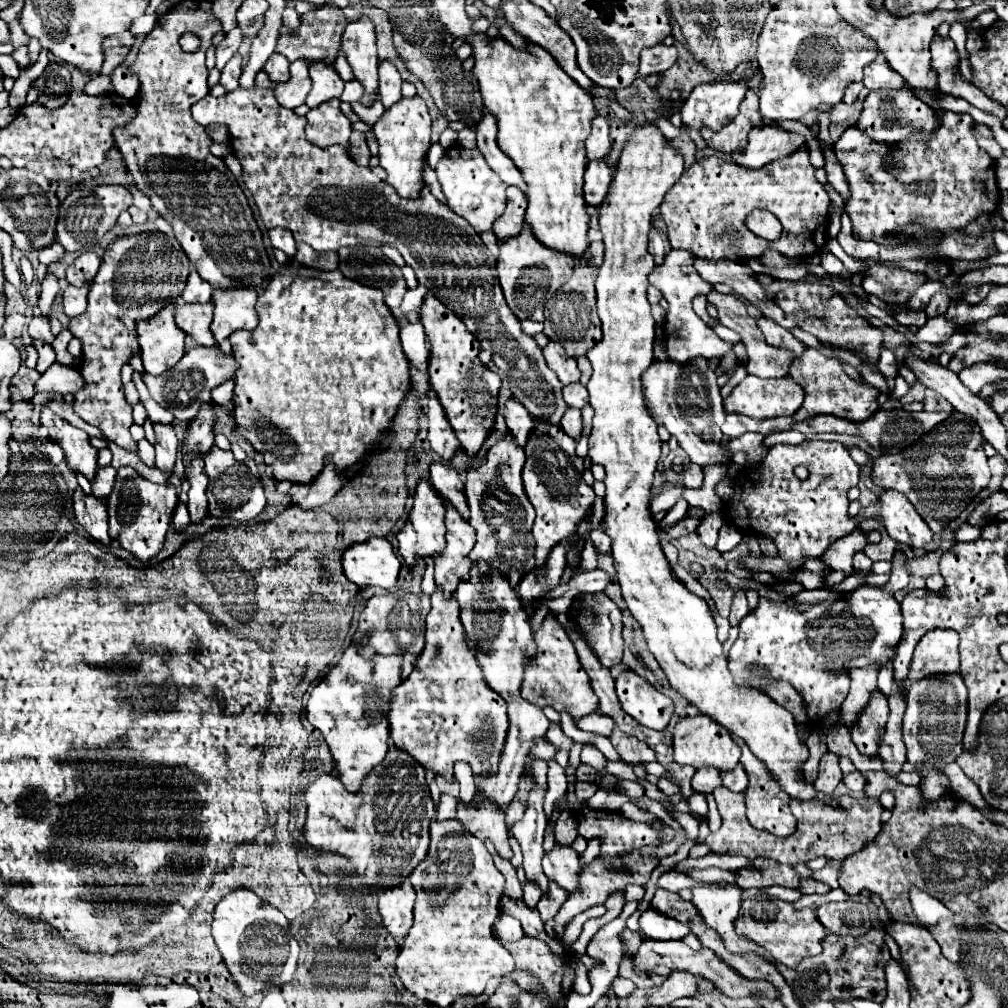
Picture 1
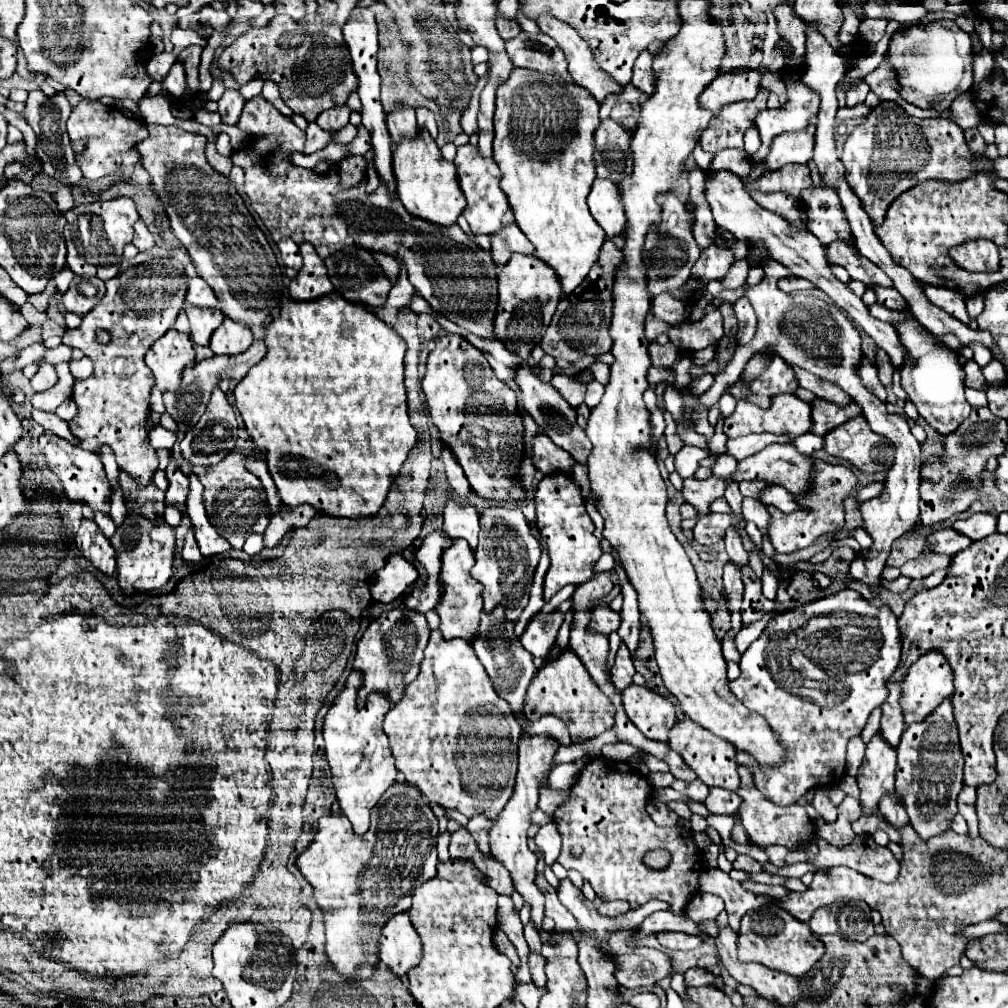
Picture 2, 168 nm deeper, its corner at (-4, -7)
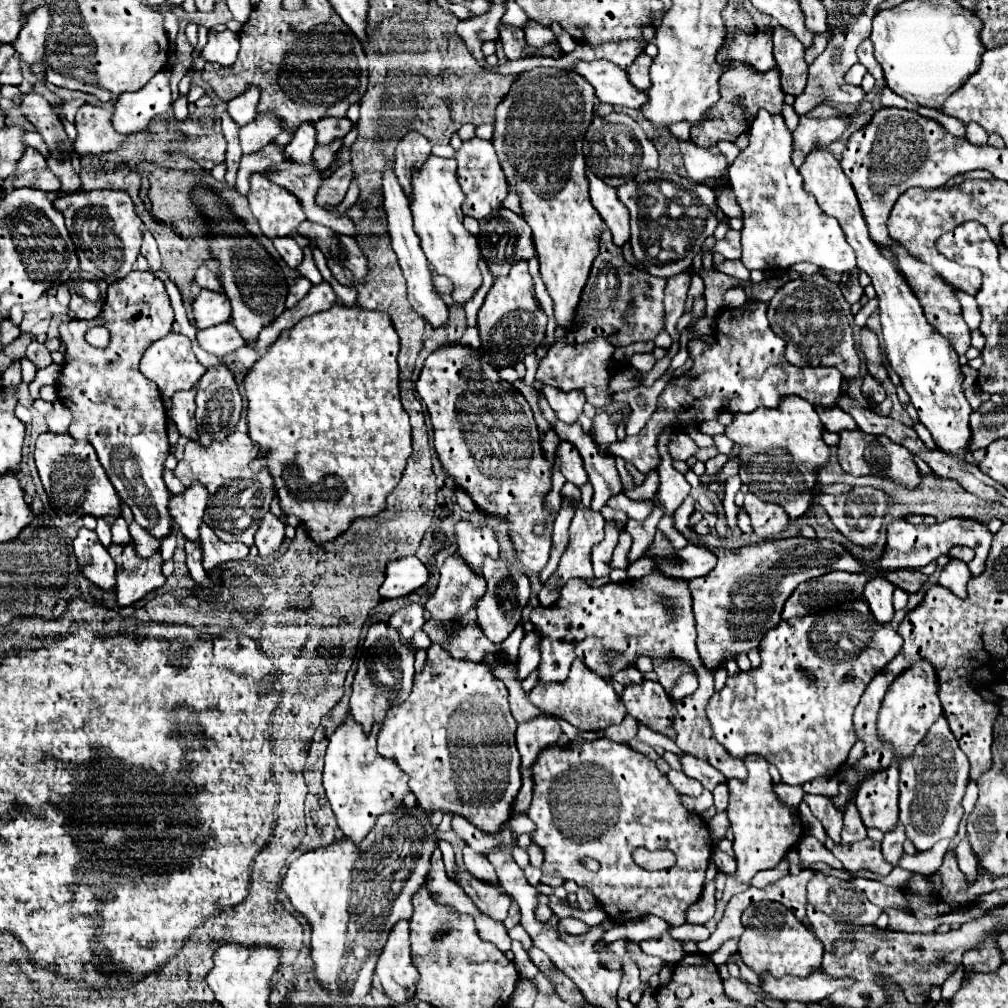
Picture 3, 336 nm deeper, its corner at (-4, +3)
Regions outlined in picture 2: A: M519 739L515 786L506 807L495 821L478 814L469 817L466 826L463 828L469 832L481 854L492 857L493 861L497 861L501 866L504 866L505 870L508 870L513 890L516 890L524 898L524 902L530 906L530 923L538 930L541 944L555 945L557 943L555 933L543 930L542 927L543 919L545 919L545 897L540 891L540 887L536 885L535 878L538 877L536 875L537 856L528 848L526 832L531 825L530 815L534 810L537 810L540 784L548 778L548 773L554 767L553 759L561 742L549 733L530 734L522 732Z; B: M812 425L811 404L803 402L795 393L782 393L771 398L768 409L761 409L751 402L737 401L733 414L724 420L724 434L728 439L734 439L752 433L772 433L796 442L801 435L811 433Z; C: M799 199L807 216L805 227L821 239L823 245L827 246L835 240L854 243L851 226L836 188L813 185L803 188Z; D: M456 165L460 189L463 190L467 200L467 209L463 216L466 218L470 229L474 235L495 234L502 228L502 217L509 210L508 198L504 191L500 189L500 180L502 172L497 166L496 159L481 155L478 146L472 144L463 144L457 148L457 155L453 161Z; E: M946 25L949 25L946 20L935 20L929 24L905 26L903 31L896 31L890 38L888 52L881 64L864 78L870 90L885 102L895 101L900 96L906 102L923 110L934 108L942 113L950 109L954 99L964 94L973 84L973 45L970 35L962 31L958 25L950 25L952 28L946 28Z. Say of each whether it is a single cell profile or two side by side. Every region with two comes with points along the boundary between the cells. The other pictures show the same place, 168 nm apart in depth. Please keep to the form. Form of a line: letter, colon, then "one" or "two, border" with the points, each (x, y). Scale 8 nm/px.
A: two, border (494, 821), (487, 834), (488, 855)
B: one
C: one
D: one
E: two, border (885, 57), (894, 72), (899, 95)

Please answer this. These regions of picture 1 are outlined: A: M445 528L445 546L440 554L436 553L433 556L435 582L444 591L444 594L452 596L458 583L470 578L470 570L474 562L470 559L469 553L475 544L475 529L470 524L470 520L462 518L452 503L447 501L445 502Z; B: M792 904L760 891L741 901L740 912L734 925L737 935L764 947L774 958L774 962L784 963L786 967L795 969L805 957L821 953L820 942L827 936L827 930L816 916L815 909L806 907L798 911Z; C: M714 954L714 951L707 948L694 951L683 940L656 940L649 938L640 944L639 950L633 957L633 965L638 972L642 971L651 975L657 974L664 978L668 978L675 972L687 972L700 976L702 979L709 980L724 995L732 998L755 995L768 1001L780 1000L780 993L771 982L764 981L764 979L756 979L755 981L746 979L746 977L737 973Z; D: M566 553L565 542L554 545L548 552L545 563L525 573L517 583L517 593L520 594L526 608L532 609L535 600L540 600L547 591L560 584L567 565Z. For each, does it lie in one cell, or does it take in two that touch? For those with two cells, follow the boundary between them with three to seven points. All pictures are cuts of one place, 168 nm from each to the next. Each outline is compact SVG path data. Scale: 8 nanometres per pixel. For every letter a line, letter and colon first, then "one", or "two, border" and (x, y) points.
A: one
B: one
C: one
D: one

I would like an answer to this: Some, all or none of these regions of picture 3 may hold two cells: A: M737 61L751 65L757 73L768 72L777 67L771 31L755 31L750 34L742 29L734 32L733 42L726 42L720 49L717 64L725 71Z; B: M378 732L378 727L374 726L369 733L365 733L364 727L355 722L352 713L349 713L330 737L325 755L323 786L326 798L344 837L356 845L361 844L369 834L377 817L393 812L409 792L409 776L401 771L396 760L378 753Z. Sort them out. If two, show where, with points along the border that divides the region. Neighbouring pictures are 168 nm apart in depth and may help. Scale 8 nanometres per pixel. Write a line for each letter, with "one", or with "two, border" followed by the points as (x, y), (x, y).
A: one
B: one

